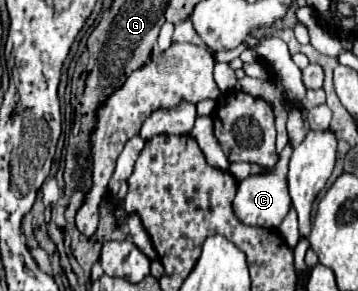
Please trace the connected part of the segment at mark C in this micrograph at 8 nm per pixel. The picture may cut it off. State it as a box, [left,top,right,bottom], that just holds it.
[234,144,292,228]

